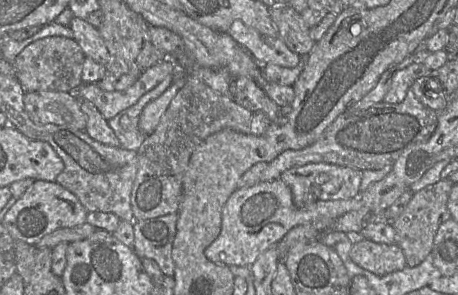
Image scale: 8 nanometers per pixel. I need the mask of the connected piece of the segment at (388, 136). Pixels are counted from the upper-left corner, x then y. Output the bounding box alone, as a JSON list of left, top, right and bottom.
[237,88,439,188]

